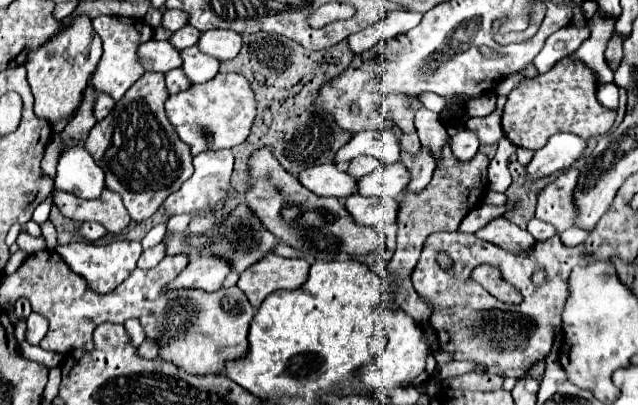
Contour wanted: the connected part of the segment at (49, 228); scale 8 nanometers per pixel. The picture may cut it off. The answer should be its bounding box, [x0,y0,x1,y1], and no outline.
[41,220,57,250]

